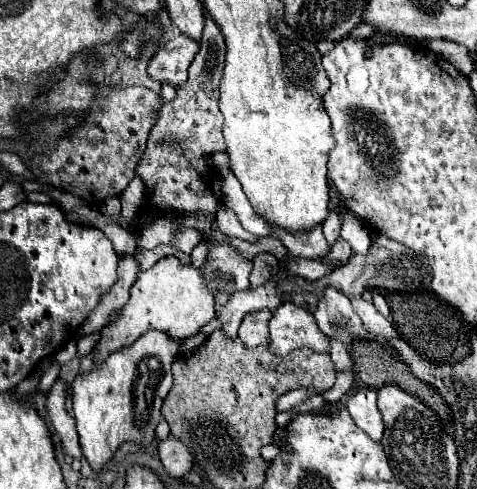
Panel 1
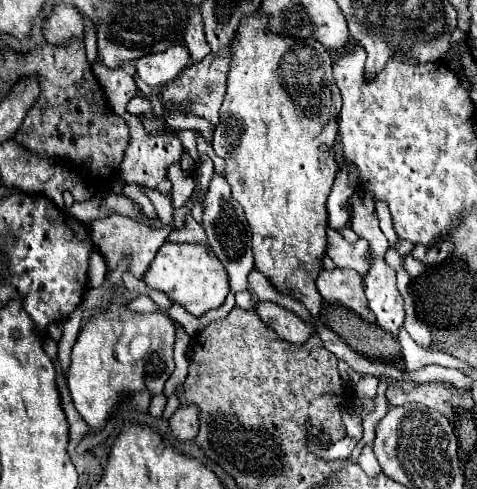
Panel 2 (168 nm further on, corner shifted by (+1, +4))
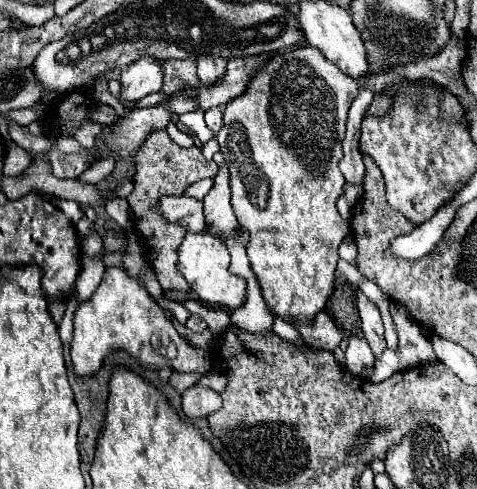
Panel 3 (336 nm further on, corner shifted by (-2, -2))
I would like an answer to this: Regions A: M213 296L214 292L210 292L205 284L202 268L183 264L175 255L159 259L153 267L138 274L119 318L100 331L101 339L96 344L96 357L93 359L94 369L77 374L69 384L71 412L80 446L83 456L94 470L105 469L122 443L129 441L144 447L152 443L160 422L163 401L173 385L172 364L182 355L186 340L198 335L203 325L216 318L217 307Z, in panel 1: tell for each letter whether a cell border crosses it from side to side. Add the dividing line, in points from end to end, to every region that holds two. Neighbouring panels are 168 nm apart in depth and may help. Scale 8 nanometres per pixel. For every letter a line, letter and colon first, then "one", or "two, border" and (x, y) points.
A: two, border (186, 339), (170, 335), (165, 330), (151, 329), (129, 344), (113, 350), (94, 366)

